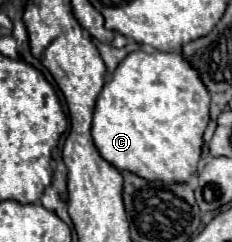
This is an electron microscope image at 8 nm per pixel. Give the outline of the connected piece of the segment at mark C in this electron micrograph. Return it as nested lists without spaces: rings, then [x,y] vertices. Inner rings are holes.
[[[130,52],[104,84],[92,122],[92,138],[102,158],[106,158],[118,170],[130,170],[146,180],[162,182],[188,182],[198,172],[198,160],[202,150],[202,134],[208,126],[210,92],[196,68],[190,66],[182,52]]]

